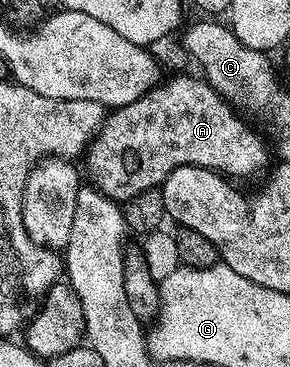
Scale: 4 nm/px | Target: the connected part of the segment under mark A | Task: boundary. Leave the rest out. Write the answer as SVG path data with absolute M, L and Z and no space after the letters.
M184 75L171 76L174 77L171 81L163 80L140 99L117 106L90 143L85 154L86 169L91 177L89 180L111 200L125 203L140 195L140 191L159 188L166 177L181 165L204 167L227 179L254 177L266 168L271 168L270 153L266 150L261 135L254 133L253 127L238 114L241 112L201 76L180 76Z

